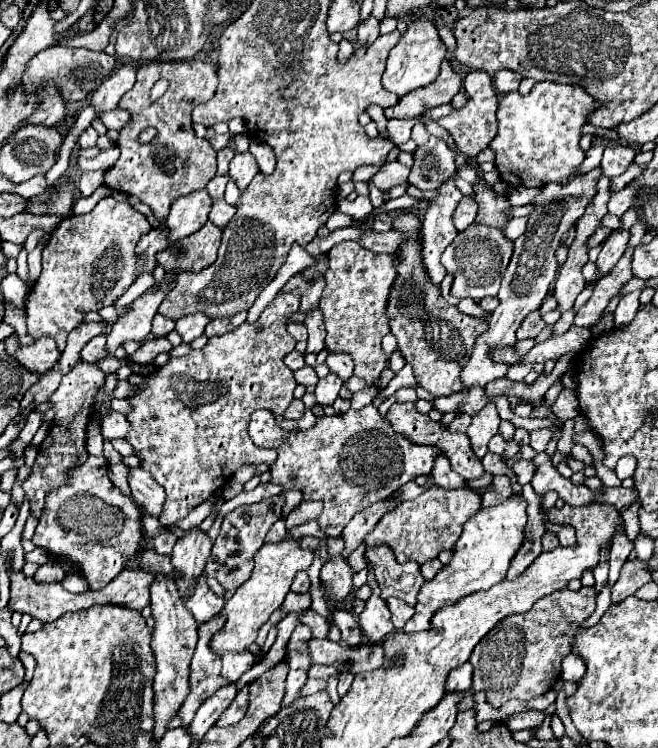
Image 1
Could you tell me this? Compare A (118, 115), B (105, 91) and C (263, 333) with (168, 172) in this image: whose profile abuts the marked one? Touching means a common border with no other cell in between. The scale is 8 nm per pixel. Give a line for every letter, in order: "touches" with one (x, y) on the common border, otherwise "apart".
A: touches (130, 116)
B: touches (131, 88)
C: apart

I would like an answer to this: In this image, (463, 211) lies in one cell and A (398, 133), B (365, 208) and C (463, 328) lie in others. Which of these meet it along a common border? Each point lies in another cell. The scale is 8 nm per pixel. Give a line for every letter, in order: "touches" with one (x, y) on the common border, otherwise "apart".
A: apart
B: apart
C: apart

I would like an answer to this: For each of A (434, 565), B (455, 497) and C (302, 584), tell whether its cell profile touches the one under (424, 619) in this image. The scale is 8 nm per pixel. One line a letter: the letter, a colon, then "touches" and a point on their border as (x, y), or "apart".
A: touches (436, 575)
B: touches (462, 529)
C: apart

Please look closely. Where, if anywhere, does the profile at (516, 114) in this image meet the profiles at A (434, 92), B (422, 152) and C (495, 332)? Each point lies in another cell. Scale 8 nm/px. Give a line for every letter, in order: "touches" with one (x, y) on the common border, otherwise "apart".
A: apart
B: apart
C: touches (551, 182)

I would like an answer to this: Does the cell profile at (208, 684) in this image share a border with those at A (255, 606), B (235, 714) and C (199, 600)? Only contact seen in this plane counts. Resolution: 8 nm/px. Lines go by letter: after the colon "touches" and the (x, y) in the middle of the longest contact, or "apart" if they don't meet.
A: touches (214, 633)
B: apart
C: touches (208, 620)

